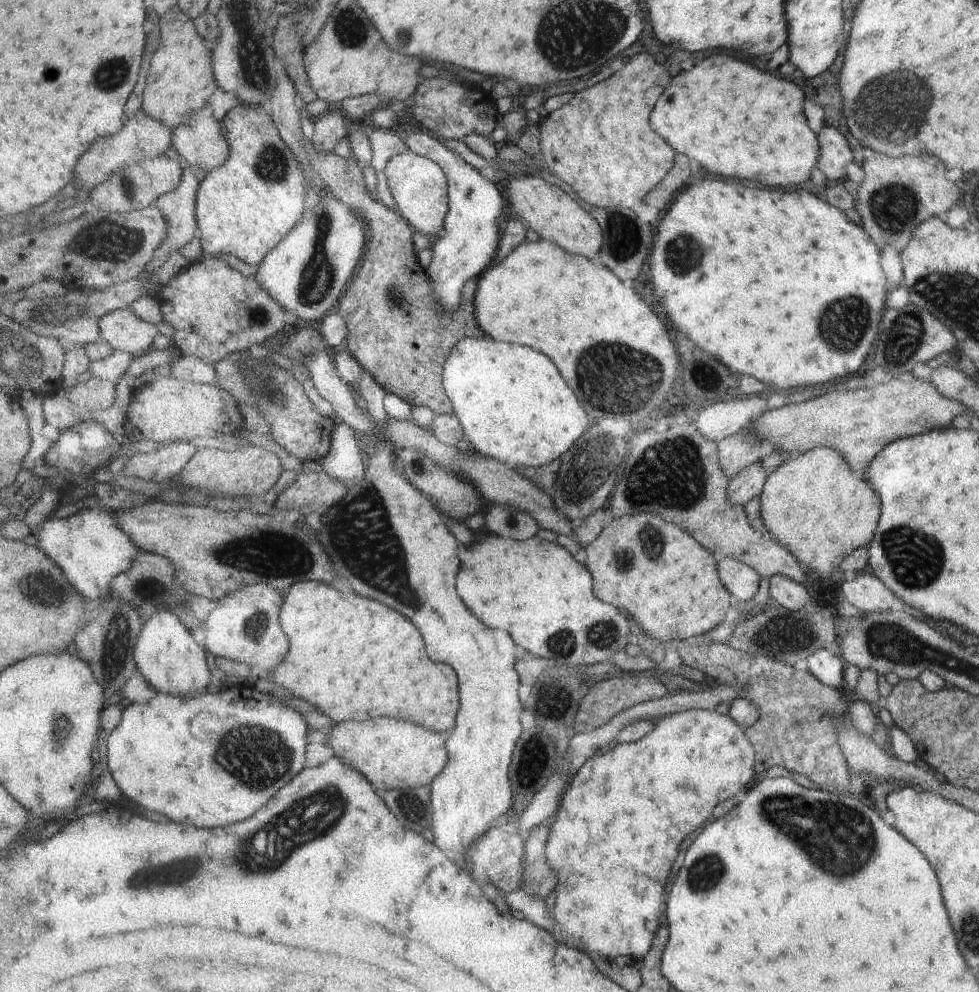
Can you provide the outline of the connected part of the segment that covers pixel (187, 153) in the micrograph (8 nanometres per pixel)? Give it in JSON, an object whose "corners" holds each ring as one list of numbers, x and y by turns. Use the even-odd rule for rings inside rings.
{"corners":[[210,107,196,113,186,125,175,129,172,150,184,158,188,167,199,167,206,174,223,166,230,155,222,124,214,117]]}

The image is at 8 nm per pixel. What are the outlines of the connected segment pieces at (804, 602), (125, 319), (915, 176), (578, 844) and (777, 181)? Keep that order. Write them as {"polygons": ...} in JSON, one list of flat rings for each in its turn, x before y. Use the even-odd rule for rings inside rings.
{"polygons":[[[771,575,768,578,769,596,779,606,790,611,801,610,812,604,814,595,797,581,783,575]],[[131,308,117,309,99,321,102,340,132,357,149,350,159,334,157,326,139,318]],[[875,153,872,159,867,159,860,166,864,172,864,179,858,184,853,199,855,212,861,216,863,230,871,236,873,244,881,250,883,246,891,246,895,252,901,252,910,239,911,232,917,224,923,220,937,216,939,220,945,220,945,212,957,202,959,189,947,178,945,178,945,167,939,164,939,160,931,156,901,156,901,158,887,158,883,153]],[[704,709,673,713,656,720,655,730,649,733,645,740,641,740,639,744,619,746,615,758,611,758,609,764,589,764,589,760,587,760,587,764,579,770,579,778,577,776,573,778,571,786,567,788,567,792,561,800,561,808,557,812,555,824,551,828,549,844,547,844,547,862,555,870,557,880,559,880,559,884,557,884,557,920,559,920,558,924,561,926,563,934,581,940,583,942,583,944,579,944,581,950,585,950,592,959,615,961,619,957,628,956,635,960,643,960,652,947,654,936,661,926,661,918,665,916,665,910,667,910,665,884,671,874,671,866,679,856,679,844,685,840,685,836,689,836,697,826,701,826,707,820,707,816,711,814,711,810,717,802,731,798,733,794,737,794,741,788,747,786,747,782,753,778,754,770,751,770,751,764,754,764,753,750,751,750,750,741,743,736,741,727,727,715]],[[713,54,671,82,655,106,651,124,679,154,687,154,709,172,787,188,809,178,819,154,817,137,805,126,801,102,803,94,795,84]]]}

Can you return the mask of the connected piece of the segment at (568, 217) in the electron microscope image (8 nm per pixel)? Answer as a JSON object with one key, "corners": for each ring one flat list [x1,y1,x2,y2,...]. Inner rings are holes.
{"corners":[[529,174,512,176,507,188,507,200,516,214,541,238,555,241,567,252,587,256,593,262,597,256,600,256,604,232,599,221,591,216,587,210,583,210,559,186,543,180,537,174]]}

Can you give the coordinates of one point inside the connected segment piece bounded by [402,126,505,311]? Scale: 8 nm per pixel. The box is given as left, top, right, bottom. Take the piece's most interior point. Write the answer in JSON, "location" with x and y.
{"location":[470,245]}

